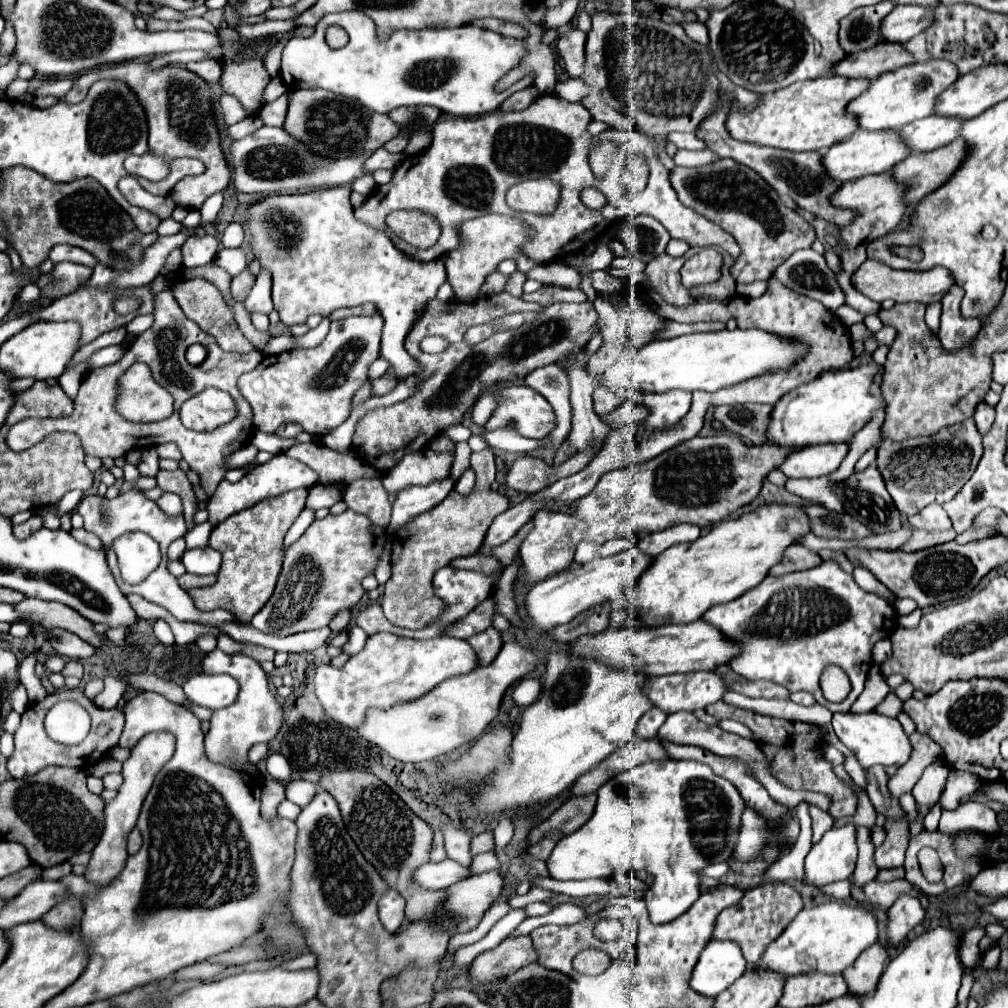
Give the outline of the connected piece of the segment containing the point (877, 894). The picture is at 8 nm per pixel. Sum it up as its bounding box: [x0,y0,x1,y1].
[851,880,923,908]

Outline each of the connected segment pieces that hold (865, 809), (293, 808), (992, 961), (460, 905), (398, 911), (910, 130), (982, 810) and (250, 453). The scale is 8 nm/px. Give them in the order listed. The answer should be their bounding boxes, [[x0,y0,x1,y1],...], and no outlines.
[[834,788,877,830],[277,800,301,820],[979,948,999,970],[445,870,503,932],[379,890,405,934],[901,114,963,152],[939,804,999,834],[227,444,257,466]]

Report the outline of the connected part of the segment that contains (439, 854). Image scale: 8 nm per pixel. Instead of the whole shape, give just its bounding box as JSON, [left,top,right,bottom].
[431,830,445,862]

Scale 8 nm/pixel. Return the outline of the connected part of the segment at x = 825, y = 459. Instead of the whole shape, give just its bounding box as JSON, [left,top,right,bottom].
[779,444,847,478]

